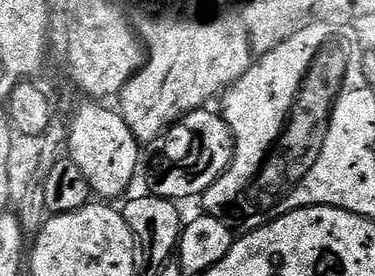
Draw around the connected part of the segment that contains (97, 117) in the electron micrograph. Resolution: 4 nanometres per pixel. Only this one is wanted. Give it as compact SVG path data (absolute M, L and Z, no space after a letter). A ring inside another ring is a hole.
M87 104L75 114L71 131L67 134L67 146L71 149L70 161L81 168L85 180L89 180L92 195L103 200L119 198L131 186L135 173L141 170L141 143L127 127L118 109L106 110L103 104Z

